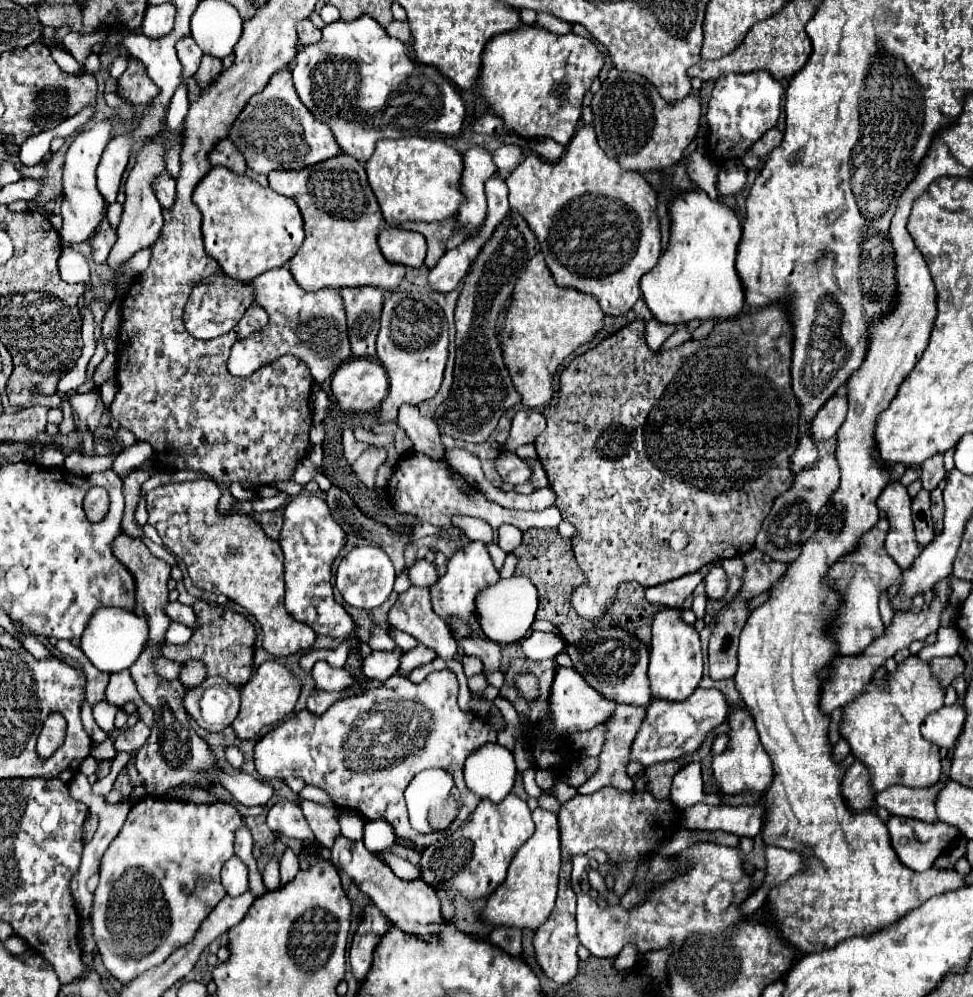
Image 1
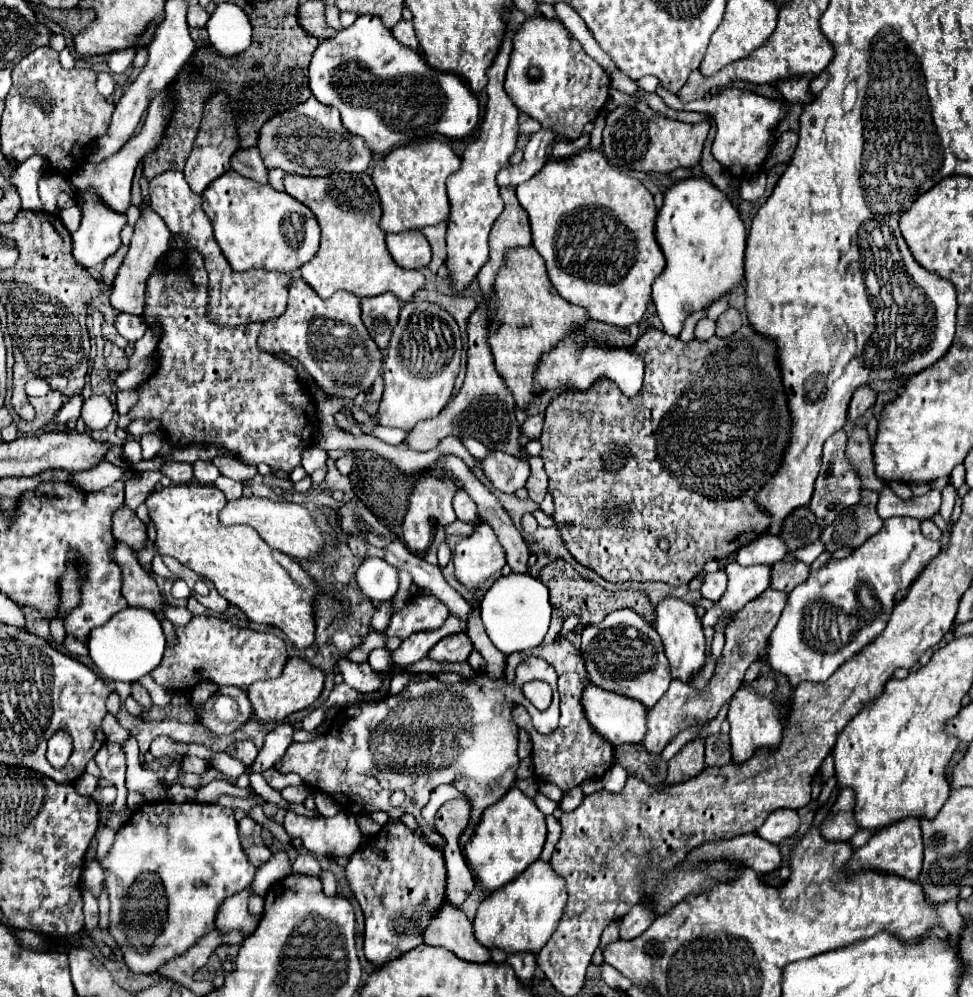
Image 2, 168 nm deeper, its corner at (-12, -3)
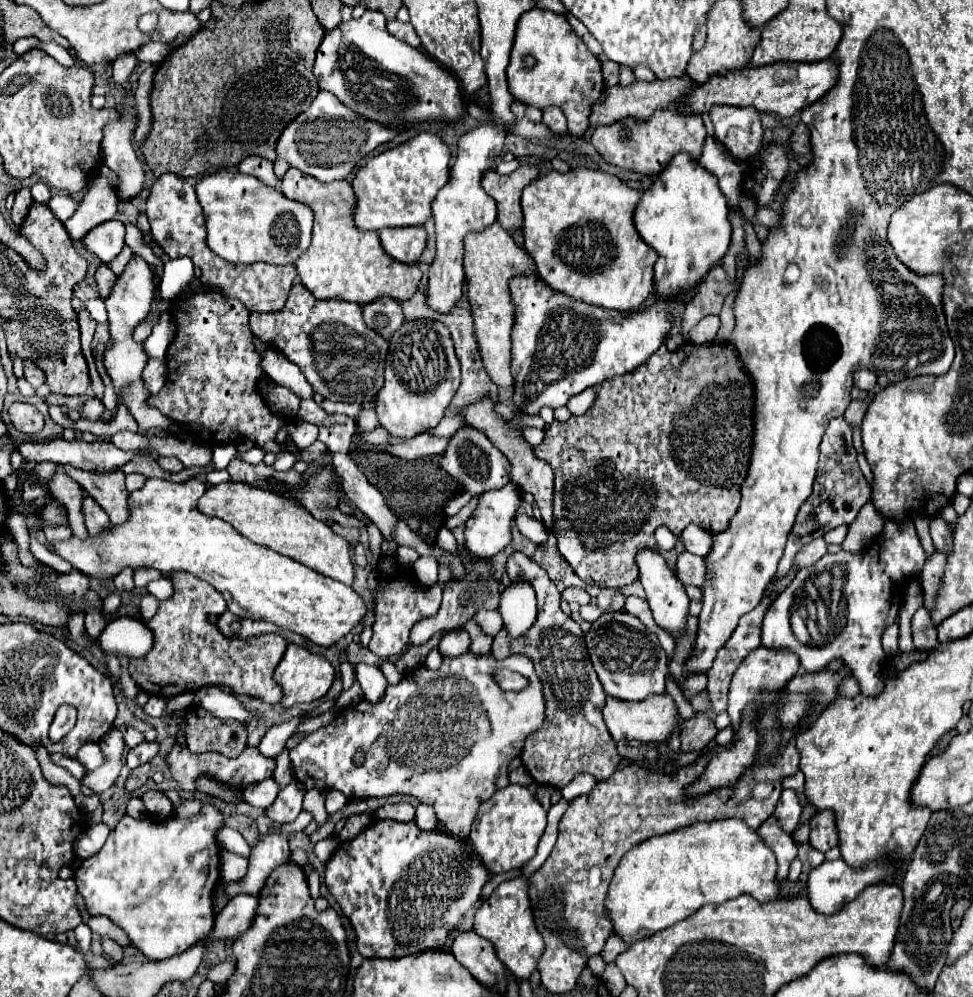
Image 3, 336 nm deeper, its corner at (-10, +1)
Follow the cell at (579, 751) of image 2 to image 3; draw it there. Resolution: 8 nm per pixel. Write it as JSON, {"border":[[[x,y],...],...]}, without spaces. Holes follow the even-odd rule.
{"border":[[[516,552],[508,558],[506,568],[510,580],[526,580],[532,584],[538,600],[538,622],[534,622],[534,628],[530,628],[526,636],[518,636],[518,640],[510,640],[506,632],[498,632],[492,644],[492,654],[496,658],[506,658],[510,654],[530,656],[546,692],[546,720],[538,732],[532,732],[526,738],[522,762],[538,784],[558,790],[580,772],[592,774],[596,780],[606,780],[616,772],[622,756],[616,752],[616,742],[610,732],[606,732],[602,720],[606,692],[592,668],[580,624],[560,610],[558,588],[532,558]]]}

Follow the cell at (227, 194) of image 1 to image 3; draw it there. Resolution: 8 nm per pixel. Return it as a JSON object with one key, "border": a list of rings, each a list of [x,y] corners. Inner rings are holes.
{"border":[[[218,170],[196,184],[196,196],[206,218],[206,242],[220,258],[232,264],[294,264],[310,246],[312,212],[306,204],[288,200],[254,176],[238,170]]]}

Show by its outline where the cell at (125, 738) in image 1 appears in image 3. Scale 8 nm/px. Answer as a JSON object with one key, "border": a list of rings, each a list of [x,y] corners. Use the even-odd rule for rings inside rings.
{"border":[[[146,762],[131,771],[125,784],[125,791],[132,794],[134,790],[142,787],[150,776],[151,763]]]}

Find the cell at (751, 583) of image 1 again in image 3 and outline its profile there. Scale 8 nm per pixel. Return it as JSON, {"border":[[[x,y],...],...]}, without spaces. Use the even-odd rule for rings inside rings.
{"border":[[[824,538],[812,540],[810,544],[802,546],[802,550],[796,554],[794,564],[796,564],[798,568],[802,568],[802,566],[814,566],[814,562],[820,560],[820,558],[826,554],[826,548],[828,548],[828,544],[826,544]]]}

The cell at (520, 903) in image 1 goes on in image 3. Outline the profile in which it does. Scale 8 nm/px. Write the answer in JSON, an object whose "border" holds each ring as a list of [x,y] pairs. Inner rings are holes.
{"border":[[[518,876],[516,880],[506,880],[492,892],[488,902],[484,902],[476,910],[474,930],[496,946],[498,958],[516,976],[516,980],[528,980],[530,974],[536,970],[538,958],[544,952],[544,940],[534,926],[532,908],[528,900],[528,884],[524,876]]]}

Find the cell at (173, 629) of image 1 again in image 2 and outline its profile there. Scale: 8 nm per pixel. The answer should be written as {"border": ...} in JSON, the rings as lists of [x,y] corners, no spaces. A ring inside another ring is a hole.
{"border":[[[170,606],[164,614],[176,628],[184,628],[184,624],[188,624],[188,620],[192,618],[192,614],[188,612],[188,608],[178,608],[178,606]]]}

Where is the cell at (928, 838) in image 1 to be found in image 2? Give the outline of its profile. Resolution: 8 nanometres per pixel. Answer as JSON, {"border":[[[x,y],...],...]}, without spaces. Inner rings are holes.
{"border":[[[898,820],[888,828],[878,830],[866,846],[858,848],[852,856],[852,870],[860,868],[876,868],[880,872],[894,872],[896,876],[906,876],[908,880],[918,880],[924,862],[924,844],[922,844],[922,830],[918,820]]]}

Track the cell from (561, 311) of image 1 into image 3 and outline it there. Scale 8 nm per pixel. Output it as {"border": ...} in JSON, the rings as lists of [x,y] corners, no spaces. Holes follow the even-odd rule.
{"border":[[[498,220],[490,228],[484,228],[482,232],[474,232],[474,234],[466,236],[466,240],[464,240],[464,274],[466,274],[466,282],[468,282],[468,302],[470,302],[470,310],[474,316],[474,336],[478,342],[484,370],[490,376],[490,380],[500,388],[512,388],[512,384],[514,384],[512,370],[510,370],[510,346],[512,346],[510,332],[512,332],[512,324],[514,324],[514,306],[510,302],[508,282],[510,282],[510,278],[514,278],[518,274],[534,274],[534,272],[536,272],[536,266],[530,260],[528,252],[524,252],[522,248],[518,248],[514,244],[512,236],[498,224]]]}

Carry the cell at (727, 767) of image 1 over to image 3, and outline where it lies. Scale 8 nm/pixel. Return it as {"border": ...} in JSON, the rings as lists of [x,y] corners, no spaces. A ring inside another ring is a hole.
{"border":[[[762,644],[750,652],[750,656],[746,656],[746,660],[742,660],[740,668],[734,672],[732,684],[730,684],[730,694],[728,694],[728,714],[732,720],[732,728],[738,728],[740,720],[742,720],[742,710],[748,706],[750,700],[758,698],[760,692],[766,688],[768,692],[778,692],[778,688],[784,688],[792,676],[796,676],[800,664],[798,664],[798,656],[794,656],[794,652],[774,652],[774,648],[762,648]]]}

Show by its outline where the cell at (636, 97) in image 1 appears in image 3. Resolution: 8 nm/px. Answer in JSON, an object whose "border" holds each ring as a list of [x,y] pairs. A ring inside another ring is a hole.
{"border":[[[658,110],[646,120],[626,118],[612,126],[602,126],[594,130],[592,144],[598,154],[608,162],[624,170],[634,170],[638,174],[658,174],[664,170],[668,160],[678,152],[688,152],[692,158],[700,158],[702,144],[706,140],[706,128],[702,116],[684,116],[674,110]]]}

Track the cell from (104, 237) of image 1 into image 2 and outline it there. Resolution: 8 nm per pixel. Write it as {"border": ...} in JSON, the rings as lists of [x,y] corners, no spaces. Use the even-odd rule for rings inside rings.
{"border":[[[120,246],[116,250],[116,254],[112,254],[112,258],[104,260],[104,266],[102,266],[102,282],[106,282],[106,284],[112,284],[114,282],[114,276],[118,272],[118,268],[120,268],[126,252],[128,252],[128,248],[126,246]]]}

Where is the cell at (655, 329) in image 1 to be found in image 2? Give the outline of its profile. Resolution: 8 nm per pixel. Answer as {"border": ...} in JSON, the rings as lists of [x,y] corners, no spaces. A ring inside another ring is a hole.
{"border":[[[696,312],[696,314],[692,314],[686,322],[684,322],[684,328],[682,328],[682,332],[680,332],[680,336],[678,338],[682,338],[682,340],[692,340],[694,338],[694,326],[696,326],[696,322],[700,320],[700,318],[704,318],[706,316],[706,312]]]}

